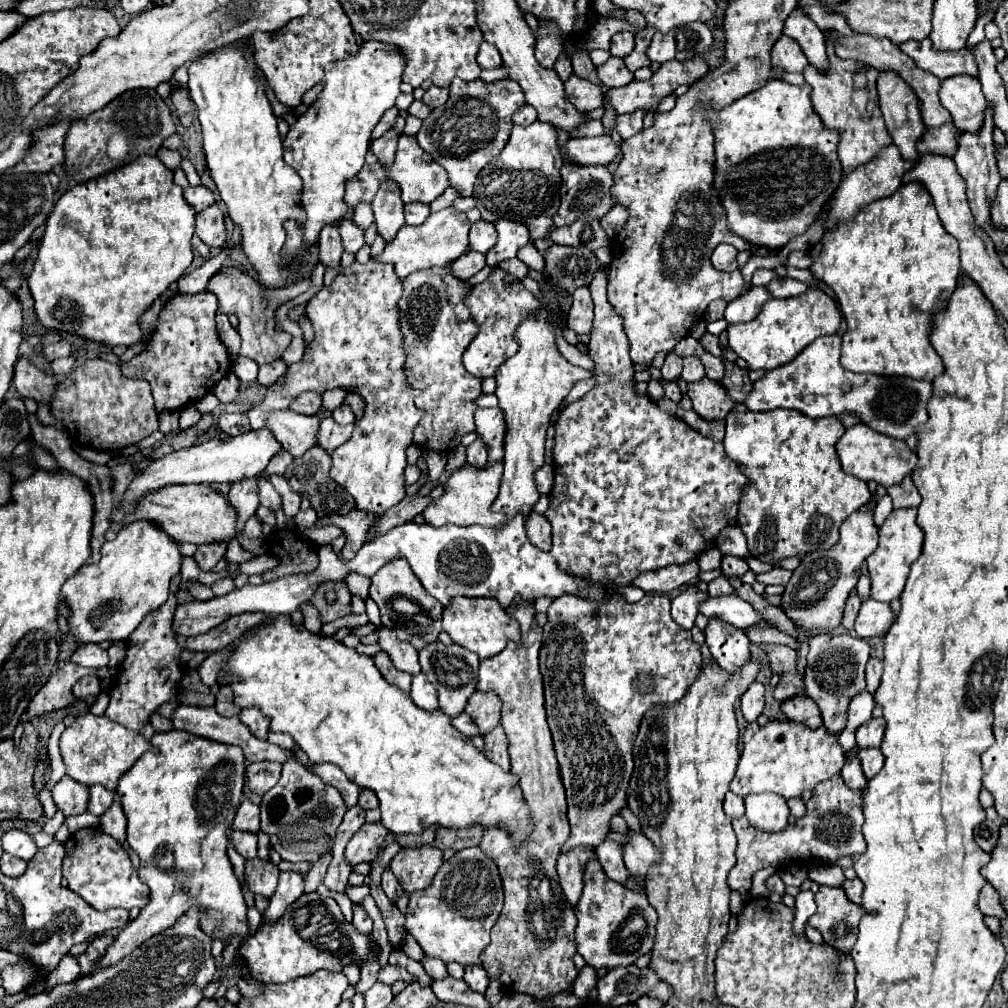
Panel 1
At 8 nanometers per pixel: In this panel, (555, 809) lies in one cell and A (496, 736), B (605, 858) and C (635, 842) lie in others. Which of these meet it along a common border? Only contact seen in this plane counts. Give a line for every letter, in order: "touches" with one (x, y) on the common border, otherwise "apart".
A: touches (508, 746)
B: apart
C: apart

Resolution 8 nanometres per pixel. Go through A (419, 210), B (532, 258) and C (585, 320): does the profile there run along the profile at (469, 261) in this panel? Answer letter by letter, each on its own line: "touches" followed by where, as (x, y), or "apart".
A: apart
B: apart
C: apart

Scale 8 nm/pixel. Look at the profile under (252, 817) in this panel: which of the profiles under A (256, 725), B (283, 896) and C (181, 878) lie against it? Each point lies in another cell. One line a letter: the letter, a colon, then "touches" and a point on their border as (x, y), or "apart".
A: apart
B: apart
C: touches (236, 810)

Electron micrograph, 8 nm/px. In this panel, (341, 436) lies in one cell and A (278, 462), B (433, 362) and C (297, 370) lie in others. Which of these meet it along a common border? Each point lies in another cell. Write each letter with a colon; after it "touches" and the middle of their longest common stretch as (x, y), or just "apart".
A: apart
B: apart
C: touches (348, 439)

